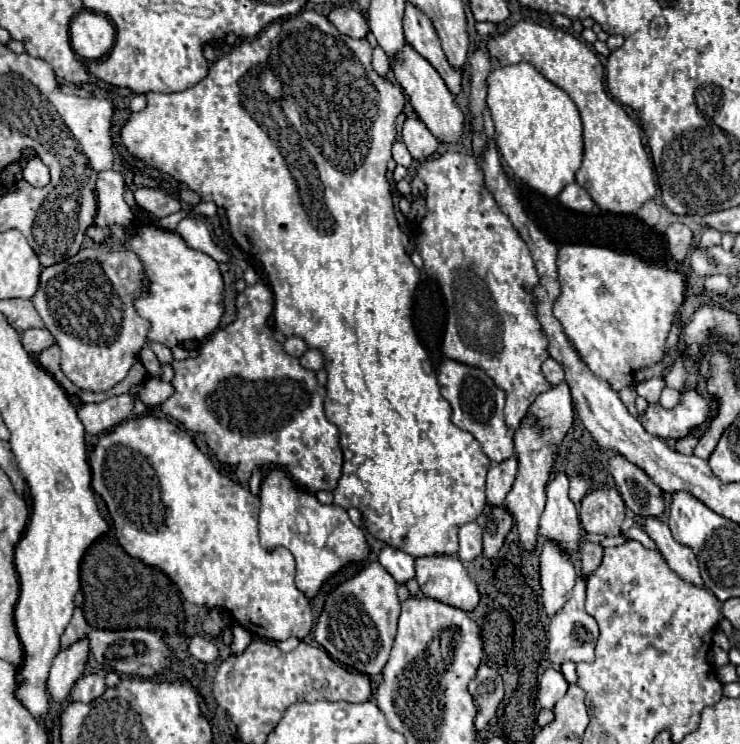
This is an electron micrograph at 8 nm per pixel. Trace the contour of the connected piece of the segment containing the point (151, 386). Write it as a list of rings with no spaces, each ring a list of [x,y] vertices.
[[[148,378],[144,390],[140,392],[140,398],[146,406],[160,406],[168,396],[172,396],[172,392],[174,392],[174,388],[170,382]]]

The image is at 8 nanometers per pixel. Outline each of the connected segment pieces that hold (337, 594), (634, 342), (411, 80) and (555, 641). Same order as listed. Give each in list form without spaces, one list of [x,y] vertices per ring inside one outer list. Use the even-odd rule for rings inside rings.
[[[370,562],[364,570],[350,580],[344,580],[332,590],[332,594],[328,594],[324,612],[314,628],[314,640],[342,666],[366,676],[380,674],[396,638],[396,622],[400,614],[396,588],[396,580],[392,580],[378,562]],[[366,614],[374,628],[366,628]]]
[[[566,244],[558,250],[558,278],[562,294],[554,304],[554,316],[560,320],[582,360],[598,378],[608,380],[614,390],[620,390],[628,384],[662,374],[662,348],[684,302],[684,278],[680,272],[646,264],[632,254],[614,252],[610,248]]]
[[[404,42],[402,50],[396,54],[396,62],[392,64],[392,72],[394,78],[400,82],[402,90],[410,96],[410,102],[416,110],[416,114],[422,118],[422,122],[430,128],[430,132],[444,142],[458,142],[462,132],[464,132],[464,124],[466,124],[466,116],[464,112],[458,108],[454,96],[450,94],[450,90],[446,88],[444,80],[440,78],[440,74],[432,68],[432,64],[428,60],[424,60],[408,42]]]
[[[578,578],[570,600],[564,604],[564,608],[560,612],[556,612],[556,616],[550,618],[548,654],[550,654],[550,660],[554,664],[564,664],[564,662],[580,664],[580,662],[594,660],[594,646],[598,640],[598,624],[590,614],[586,614],[584,600],[586,600],[586,582],[582,578]]]

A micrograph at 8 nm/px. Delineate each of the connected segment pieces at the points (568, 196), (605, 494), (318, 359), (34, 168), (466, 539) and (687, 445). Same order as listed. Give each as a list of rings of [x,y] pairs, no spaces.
[[[576,182],[566,186],[558,198],[564,206],[568,206],[570,210],[576,210],[576,212],[592,212],[596,208],[590,194],[582,186],[578,186]]]
[[[602,486],[586,494],[580,508],[580,524],[586,534],[618,536],[624,520],[624,502],[616,488]]]
[[[308,350],[304,352],[304,356],[300,358],[300,364],[312,372],[318,372],[324,366],[324,356],[320,350]]]
[[[38,156],[28,160],[26,168],[22,170],[22,176],[32,186],[46,186],[50,182],[50,172],[48,172],[48,168],[44,166],[44,162]]]
[[[476,522],[464,524],[458,532],[458,540],[460,540],[458,550],[460,560],[474,560],[476,556],[482,554],[482,530]]]
[[[690,434],[690,436],[680,438],[680,440],[676,442],[676,450],[678,450],[680,454],[692,454],[694,448],[696,448],[696,444],[698,444],[698,438]]]

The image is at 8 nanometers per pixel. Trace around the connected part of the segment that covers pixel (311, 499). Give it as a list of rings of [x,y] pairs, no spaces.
[[[280,468],[268,472],[260,490],[260,544],[266,550],[276,546],[288,548],[296,560],[296,586],[308,598],[316,598],[322,584],[342,568],[364,562],[370,556],[370,546],[364,532],[352,524],[346,510],[340,506],[324,506],[316,496],[296,488],[288,474]]]

